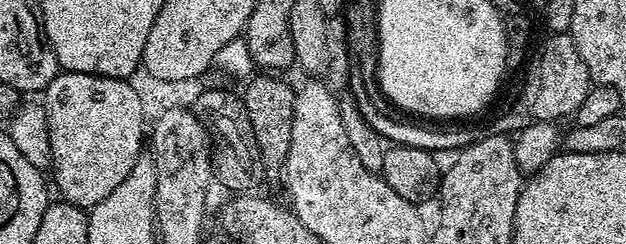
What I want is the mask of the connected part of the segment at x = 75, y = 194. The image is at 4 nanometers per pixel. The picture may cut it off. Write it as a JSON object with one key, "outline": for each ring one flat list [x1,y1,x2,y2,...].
{"outline":[[67,71,57,72,56,78,48,84,48,88,43,90,42,104,46,115,48,116,48,134,50,135,50,151,52,152,51,176,56,176,56,189,61,198,69,201,71,205,78,206,79,209,88,211,93,205,100,205,102,199,106,199,106,195,110,195,110,191,114,191,114,187,118,187,118,183,122,183,122,179,126,179,126,175,130,175,130,167,134,167,134,163,146,145,146,125,144,129,144,101,140,98,140,93,134,86,128,85,127,80,118,77,99,77,93,73,69,73]]}

